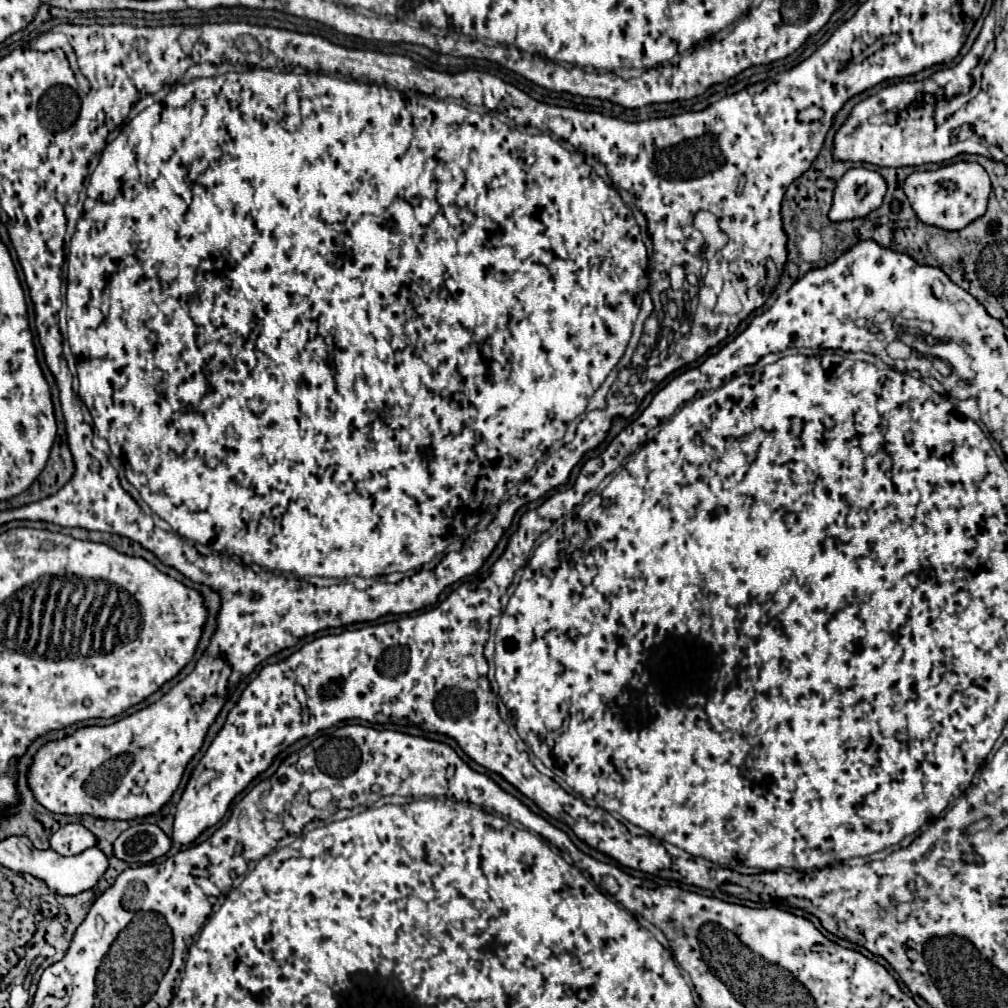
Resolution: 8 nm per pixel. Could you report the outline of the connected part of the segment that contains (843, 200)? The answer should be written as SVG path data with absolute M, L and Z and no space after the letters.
M850 168L834 190L834 202L828 212L832 222L844 220L844 206L856 210L856 218L864 218L864 210L882 206L884 198L884 178L876 170L868 168Z

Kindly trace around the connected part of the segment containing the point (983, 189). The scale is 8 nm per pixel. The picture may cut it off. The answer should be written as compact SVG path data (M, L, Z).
M960 161L937 170L917 171L904 182L904 192L920 221L944 230L962 230L986 212L990 196L990 178L976 162Z

